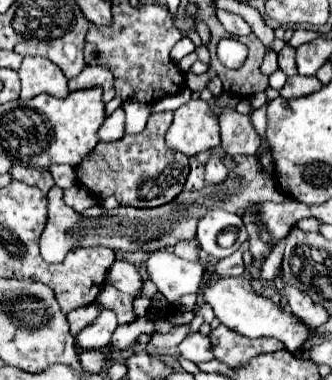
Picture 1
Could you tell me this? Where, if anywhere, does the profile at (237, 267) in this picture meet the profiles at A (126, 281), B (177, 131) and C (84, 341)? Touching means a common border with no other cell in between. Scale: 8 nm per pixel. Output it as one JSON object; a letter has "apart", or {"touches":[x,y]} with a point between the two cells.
{"A":"apart","B":"apart","C":"apart"}

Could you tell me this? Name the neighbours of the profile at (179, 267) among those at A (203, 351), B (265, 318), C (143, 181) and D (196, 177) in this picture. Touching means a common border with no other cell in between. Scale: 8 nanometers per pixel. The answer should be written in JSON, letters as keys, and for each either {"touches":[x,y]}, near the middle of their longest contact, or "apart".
{"A":"apart","B":{"touches":[200,279]},"C":"apart","D":"apart"}

